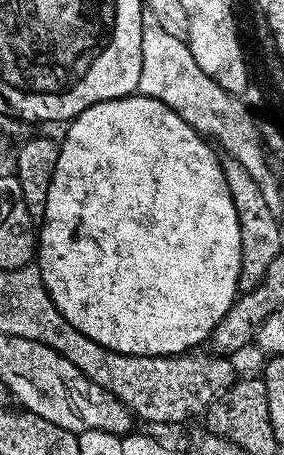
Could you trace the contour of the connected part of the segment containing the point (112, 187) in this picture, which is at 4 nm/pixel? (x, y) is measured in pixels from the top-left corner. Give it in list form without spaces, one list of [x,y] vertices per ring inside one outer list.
[[[138,98],[108,100],[106,104],[92,104],[82,112],[70,117],[71,125],[61,136],[57,166],[53,166],[53,178],[45,202],[43,215],[38,217],[35,230],[35,255],[33,271],[41,282],[45,298],[81,334],[93,338],[98,344],[116,348],[132,354],[155,354],[151,352],[175,352],[199,339],[214,323],[227,303],[237,291],[235,275],[239,265],[239,231],[237,214],[225,190],[225,182],[215,165],[215,159],[202,139],[194,136],[192,129],[184,121],[178,120],[159,104]]]

